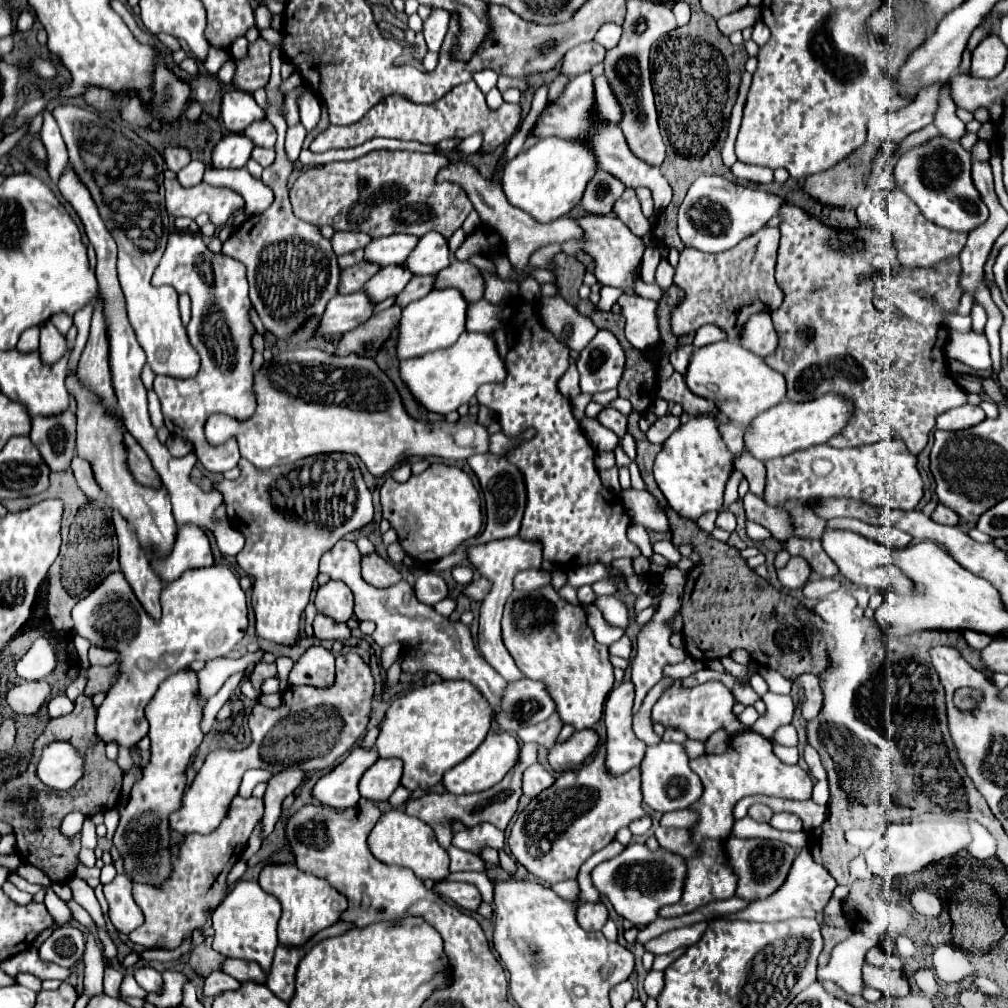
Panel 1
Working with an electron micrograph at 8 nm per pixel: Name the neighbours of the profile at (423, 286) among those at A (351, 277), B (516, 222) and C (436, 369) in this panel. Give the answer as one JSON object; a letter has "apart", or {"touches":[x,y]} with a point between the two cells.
{"A":"apart","B":"apart","C":"apart"}

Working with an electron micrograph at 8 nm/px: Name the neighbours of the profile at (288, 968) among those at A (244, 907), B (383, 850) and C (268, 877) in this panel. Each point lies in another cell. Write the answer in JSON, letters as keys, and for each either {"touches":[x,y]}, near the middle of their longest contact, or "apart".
{"A":{"touches":[273,957]},"B":"apart","C":{"touches":[291,947]}}

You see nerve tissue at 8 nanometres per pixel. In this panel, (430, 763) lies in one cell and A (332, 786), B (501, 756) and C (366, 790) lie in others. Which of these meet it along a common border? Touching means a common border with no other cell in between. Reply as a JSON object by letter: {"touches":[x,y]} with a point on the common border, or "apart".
{"A":{"touches":[377,751]},"B":{"touches":[466,758]},"C":{"touches":[402,764]}}

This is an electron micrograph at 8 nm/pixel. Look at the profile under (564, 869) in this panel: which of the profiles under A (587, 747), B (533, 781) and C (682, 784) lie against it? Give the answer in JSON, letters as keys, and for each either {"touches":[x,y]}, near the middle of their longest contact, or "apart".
{"A":{"touches":[574,768]},"B":{"touches":[544,790]},"C":{"touches":[641,790]}}

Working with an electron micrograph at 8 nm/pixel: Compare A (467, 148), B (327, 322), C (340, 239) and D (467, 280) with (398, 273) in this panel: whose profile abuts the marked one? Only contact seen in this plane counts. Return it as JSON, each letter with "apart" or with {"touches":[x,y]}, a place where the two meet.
{"A":"apart","B":{"touches":[369,296]},"C":"apart","D":"apart"}

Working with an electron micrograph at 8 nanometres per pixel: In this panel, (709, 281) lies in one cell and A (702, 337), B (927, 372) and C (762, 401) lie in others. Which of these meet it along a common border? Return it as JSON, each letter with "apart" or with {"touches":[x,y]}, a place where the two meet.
{"A":{"touches":[713,325]},"B":{"touches":[775,270]},"C":{"touches":[732,340]}}

